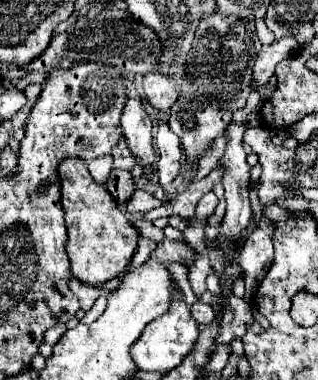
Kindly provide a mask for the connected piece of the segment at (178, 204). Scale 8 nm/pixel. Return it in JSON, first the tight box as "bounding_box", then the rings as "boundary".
{"bounding_box":[143,169,223,222],"boundary":[[[213,169],[205,179],[197,181],[197,183],[189,183],[185,191],[177,193],[173,199],[169,199],[167,203],[163,203],[161,207],[147,211],[143,217],[151,222],[159,219],[159,217],[171,217],[171,215],[179,215],[181,219],[193,219],[195,217],[197,201],[207,191],[211,191],[215,183],[221,181],[221,175],[223,175],[223,169]]]}

